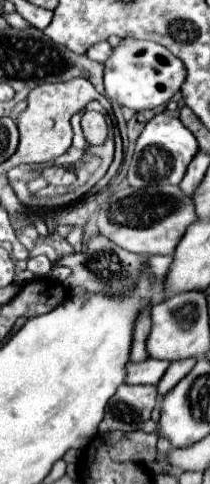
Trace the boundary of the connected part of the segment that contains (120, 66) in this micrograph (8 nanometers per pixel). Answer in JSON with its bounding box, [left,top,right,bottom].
[105,37,187,111]

